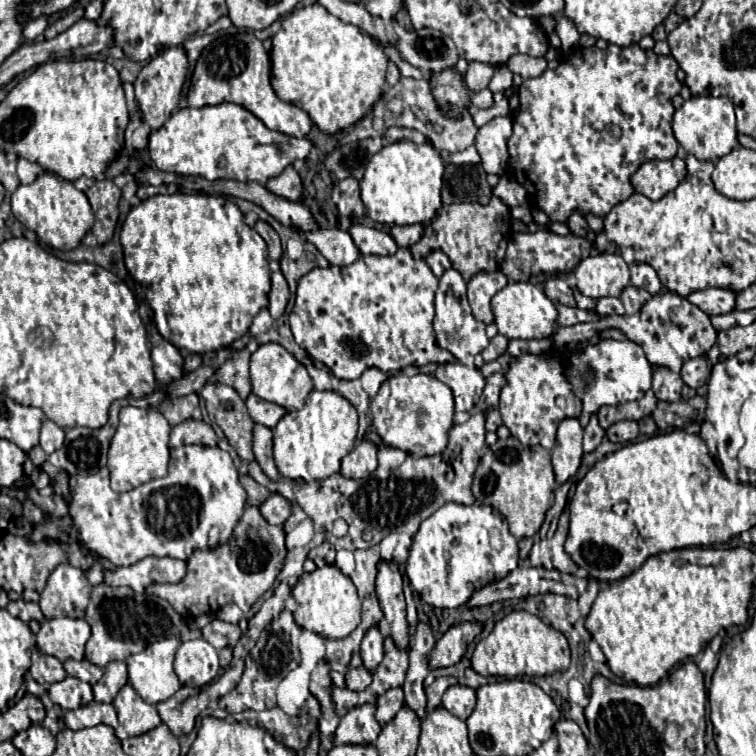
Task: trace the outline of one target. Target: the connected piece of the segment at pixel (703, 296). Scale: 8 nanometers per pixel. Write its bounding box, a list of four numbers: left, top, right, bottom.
[686,288,736,314]

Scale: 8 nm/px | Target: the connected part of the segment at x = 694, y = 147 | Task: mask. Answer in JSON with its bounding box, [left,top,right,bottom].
[672,96,738,160]

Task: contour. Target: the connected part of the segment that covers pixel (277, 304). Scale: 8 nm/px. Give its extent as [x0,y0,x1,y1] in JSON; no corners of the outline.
[270,270,290,318]

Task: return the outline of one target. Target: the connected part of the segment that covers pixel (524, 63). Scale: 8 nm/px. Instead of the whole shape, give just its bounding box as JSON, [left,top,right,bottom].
[506,56,546,78]

